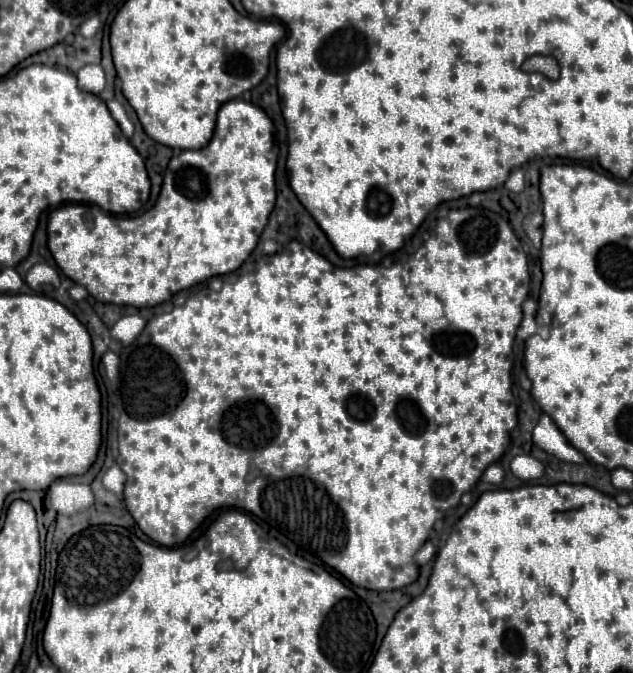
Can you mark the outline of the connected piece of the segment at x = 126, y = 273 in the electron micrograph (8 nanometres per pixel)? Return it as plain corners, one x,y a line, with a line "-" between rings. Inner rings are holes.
242,99
226,101
218,109
216,129
210,143
204,149
182,151
178,157
170,159
160,195
154,207
146,213
124,217
82,203
56,207
48,217
48,249
58,267
74,283
84,285
94,299
132,307
158,305
168,301
180,289
188,289
208,277
238,269
256,247
276,201
276,149
272,129
272,121
260,107

